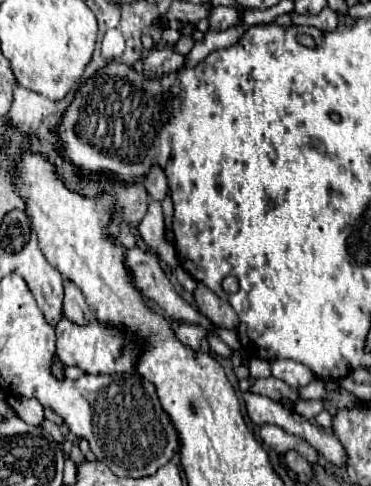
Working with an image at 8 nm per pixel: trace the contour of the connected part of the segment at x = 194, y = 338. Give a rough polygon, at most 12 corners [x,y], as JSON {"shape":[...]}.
{"shape":[[181,323],[177,337],[199,353],[205,331],[197,325]]}

